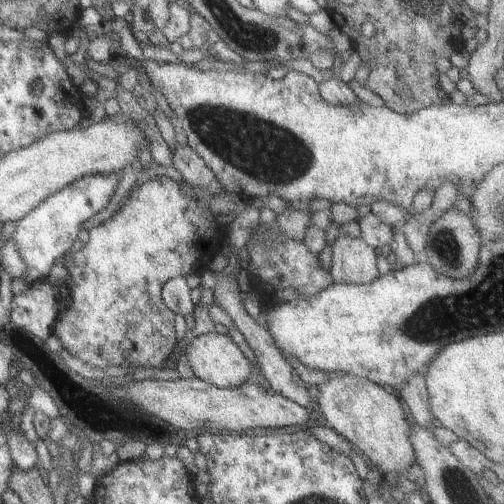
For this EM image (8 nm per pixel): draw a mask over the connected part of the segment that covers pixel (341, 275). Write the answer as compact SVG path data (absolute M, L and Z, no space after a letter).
M339 235L332 242L332 262L329 276L333 283L365 284L380 276L377 270L378 252L361 237Z

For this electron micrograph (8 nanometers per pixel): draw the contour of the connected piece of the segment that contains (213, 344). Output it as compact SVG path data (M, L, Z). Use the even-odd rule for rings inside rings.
M203 333L188 344L186 350L188 366L192 368L195 378L217 388L238 387L249 378L250 362L240 348L231 340L230 336L212 333Z

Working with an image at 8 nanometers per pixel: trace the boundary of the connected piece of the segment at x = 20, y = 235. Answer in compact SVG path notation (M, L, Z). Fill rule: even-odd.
M122 174L93 175L76 180L68 187L48 196L31 212L16 221L10 240L14 242L14 246L20 254L20 260L26 267L21 277L23 281L32 285L37 281L47 279L55 260L62 259L64 255L71 251L83 223L96 217L108 205Z

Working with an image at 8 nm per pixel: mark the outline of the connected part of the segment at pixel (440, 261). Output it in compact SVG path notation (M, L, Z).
M450 208L430 226L421 260L441 276L451 280L463 280L477 270L483 244L484 240L475 228L471 216Z

